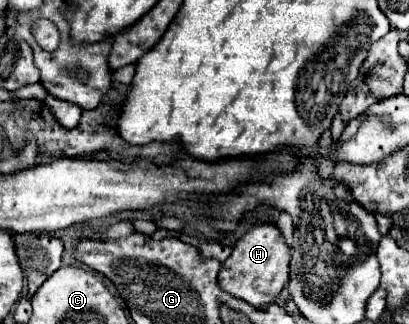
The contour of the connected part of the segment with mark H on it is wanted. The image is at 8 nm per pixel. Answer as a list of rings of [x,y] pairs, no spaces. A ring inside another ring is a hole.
[[[272,224],[254,226],[244,234],[242,240],[238,240],[228,260],[222,262],[218,284],[220,288],[224,288],[224,292],[252,304],[254,308],[268,308],[268,304],[276,300],[276,296],[288,282],[288,262],[290,250],[282,240],[280,230]]]

